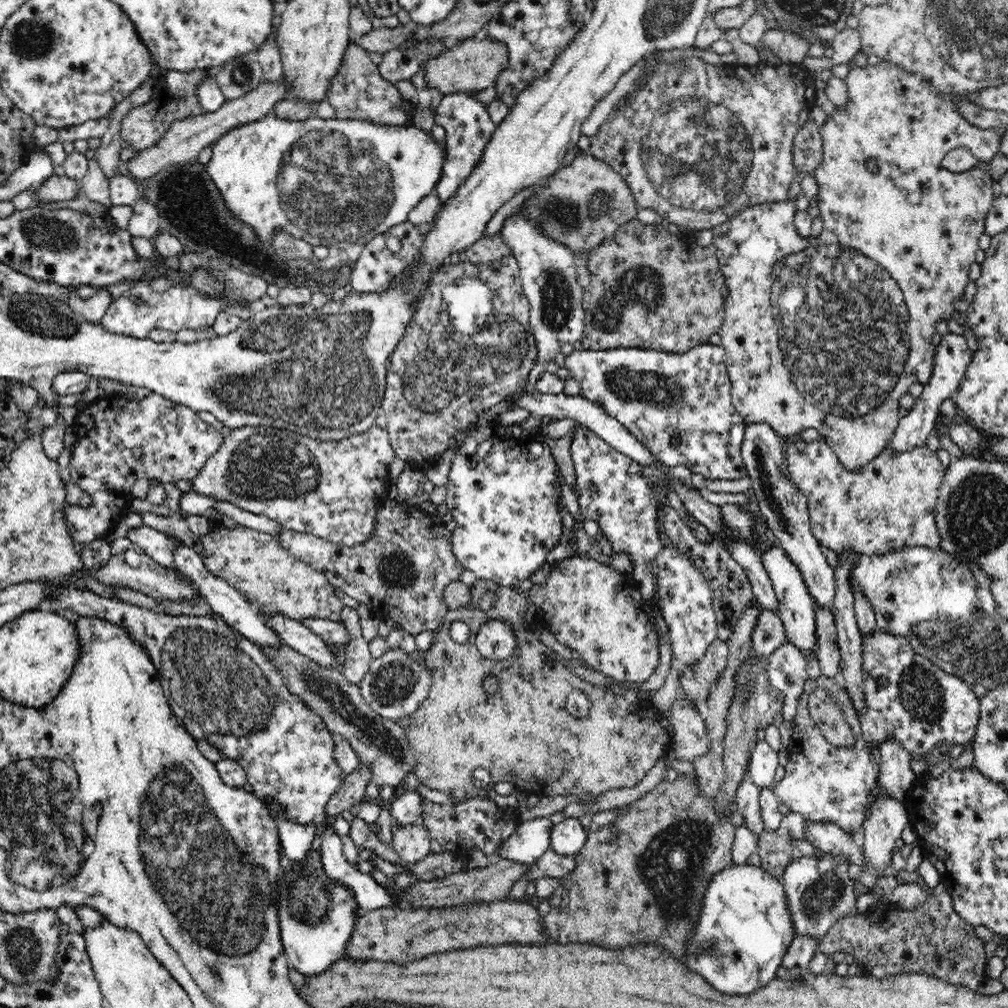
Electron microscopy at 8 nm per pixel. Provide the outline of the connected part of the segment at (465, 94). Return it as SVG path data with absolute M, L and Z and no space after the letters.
M474 90L447 93L434 111L435 124L445 130L446 149L448 149L448 162L444 164L442 180L437 183L436 190L440 200L445 201L453 195L458 186L462 184L482 156L486 142L490 140L496 124L490 119L486 105L472 98Z

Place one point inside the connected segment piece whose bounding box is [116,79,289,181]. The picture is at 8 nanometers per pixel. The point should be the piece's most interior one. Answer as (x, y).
(186, 138)

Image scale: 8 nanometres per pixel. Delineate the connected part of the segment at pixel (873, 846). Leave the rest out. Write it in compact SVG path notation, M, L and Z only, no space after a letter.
M878 796L874 798L874 802L870 804L867 819L863 822L861 830L861 839L863 841L864 864L862 867L854 869L854 893L856 898L864 893L872 892L876 887L876 883L881 878L886 878L891 871L892 851L895 850L894 844L900 839L904 826L909 822L909 816L905 807L898 800L894 800L890 796Z

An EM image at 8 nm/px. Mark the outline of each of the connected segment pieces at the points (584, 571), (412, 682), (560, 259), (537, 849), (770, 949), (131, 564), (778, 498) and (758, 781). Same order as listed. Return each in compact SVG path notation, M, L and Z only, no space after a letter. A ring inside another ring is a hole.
M575 555L572 558L552 564L552 570L544 586L534 586L525 592L530 604L534 603L544 610L546 620L552 624L552 634L558 642L568 644L576 650L584 662L610 676L616 682L646 682L654 668L658 666L659 636L651 617L642 610L642 596L631 579L610 565L604 565L587 556Z
M392 647L383 652L382 656L373 658L369 671L358 684L363 702L372 707L378 716L394 722L416 712L420 702L427 696L427 688L431 682L422 657L423 654L419 652L406 653L404 649Z
M520 218L505 222L502 232L506 243L510 244L513 256L517 259L521 286L530 303L529 322L537 343L537 362L529 372L529 380L520 394L535 394L535 388L540 374L546 370L564 344L581 340L585 326L585 307L583 288L576 279L576 264L574 256L562 243L551 242L545 238L534 224Z
M532 818L532 820L522 821L520 826L514 831L514 834L506 840L506 844L500 848L501 855L496 858L507 858L512 862L525 864L526 867L532 867L536 860L548 850L550 844L550 835L554 824L549 818Z
M747 863L733 864L714 876L706 892L701 906L700 923L688 940L688 944L694 944L690 944L690 952L684 956L686 966L710 980L710 984L714 984L714 988L720 992L750 994L776 979L778 967L796 936L792 911L782 882L761 867L756 868Z
M116 538L110 543L110 560L94 572L96 580L106 586L123 586L137 590L146 596L156 599L168 599L171 602L196 602L202 600L200 589L196 587L184 573L179 572L174 565L160 565L148 556L146 551L136 543L126 538Z
M748 423L745 428L745 440L741 446L745 469L750 476L751 488L754 490L760 512L766 520L765 528L769 535L799 568L816 606L833 611L836 590L834 570L826 558L824 548L810 528L806 495L801 494L785 474L786 454L782 439L783 437L766 423Z
M765 740L758 741L750 755L748 778L758 788L770 788L778 766L780 766L778 754Z

